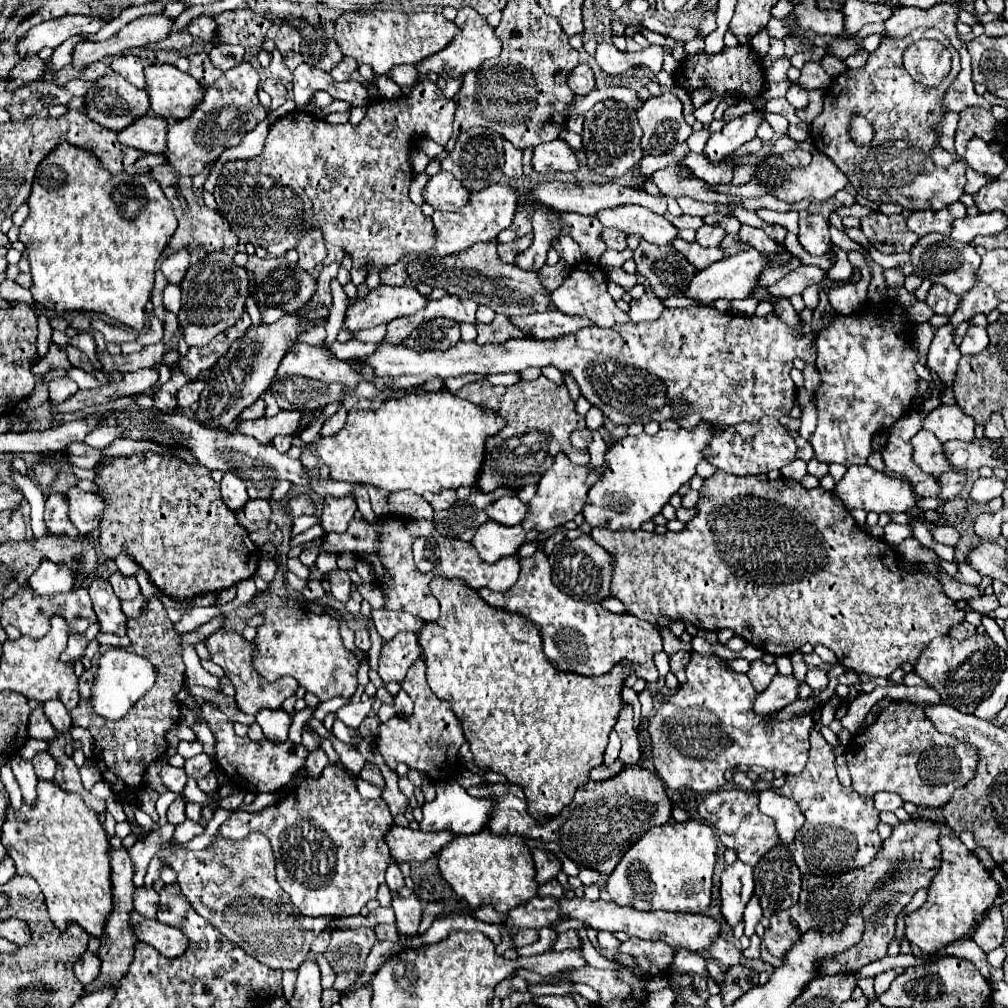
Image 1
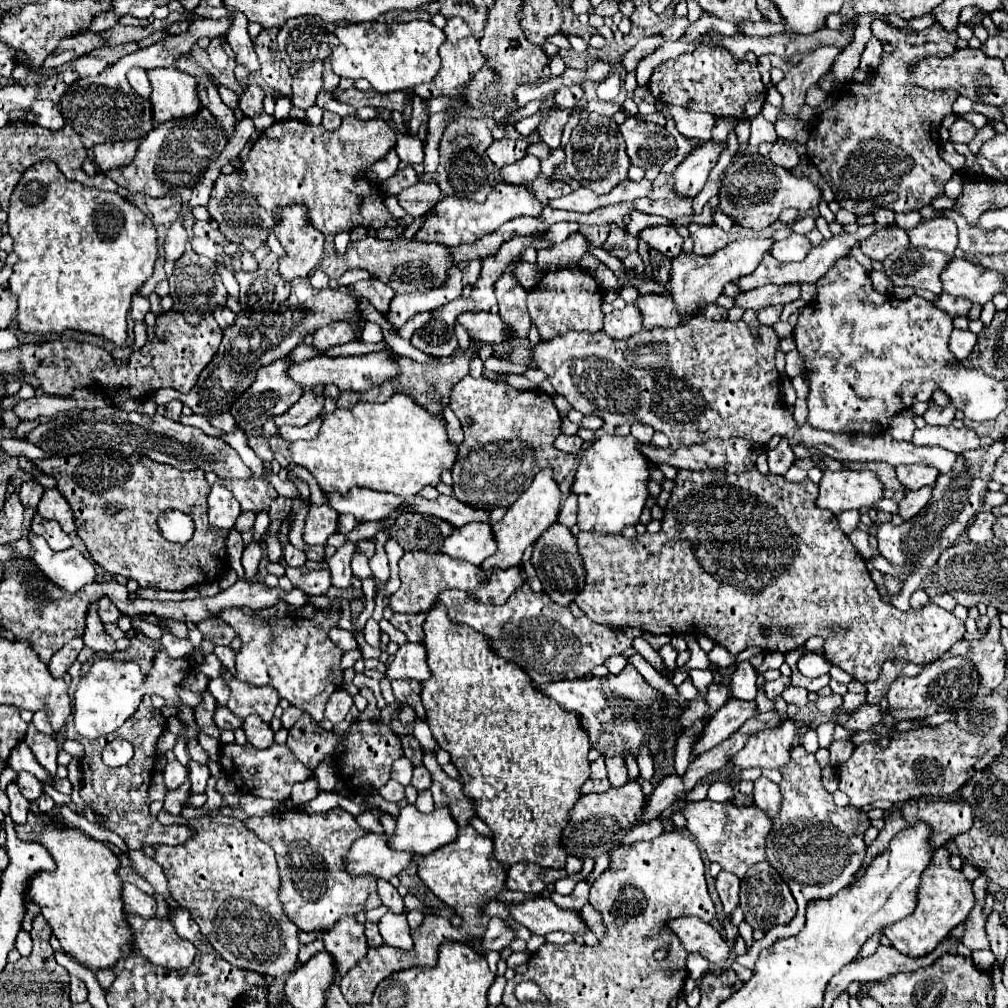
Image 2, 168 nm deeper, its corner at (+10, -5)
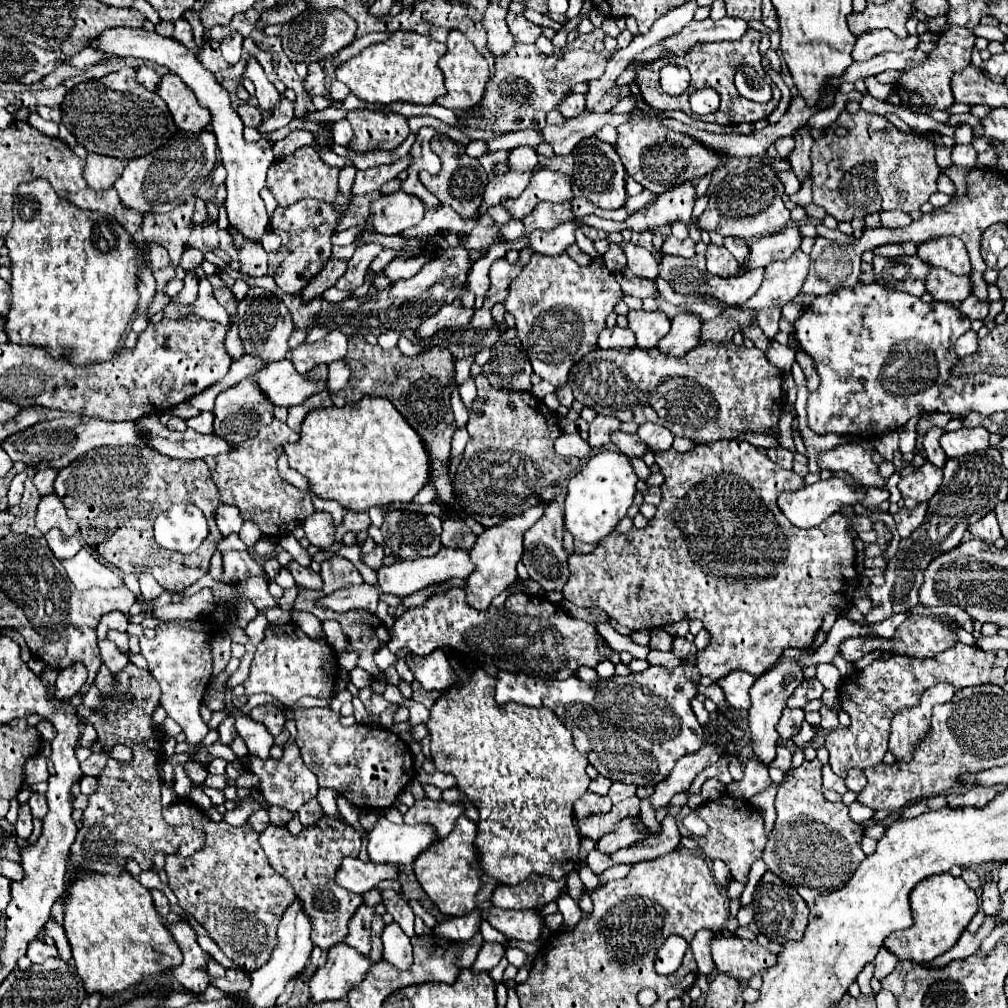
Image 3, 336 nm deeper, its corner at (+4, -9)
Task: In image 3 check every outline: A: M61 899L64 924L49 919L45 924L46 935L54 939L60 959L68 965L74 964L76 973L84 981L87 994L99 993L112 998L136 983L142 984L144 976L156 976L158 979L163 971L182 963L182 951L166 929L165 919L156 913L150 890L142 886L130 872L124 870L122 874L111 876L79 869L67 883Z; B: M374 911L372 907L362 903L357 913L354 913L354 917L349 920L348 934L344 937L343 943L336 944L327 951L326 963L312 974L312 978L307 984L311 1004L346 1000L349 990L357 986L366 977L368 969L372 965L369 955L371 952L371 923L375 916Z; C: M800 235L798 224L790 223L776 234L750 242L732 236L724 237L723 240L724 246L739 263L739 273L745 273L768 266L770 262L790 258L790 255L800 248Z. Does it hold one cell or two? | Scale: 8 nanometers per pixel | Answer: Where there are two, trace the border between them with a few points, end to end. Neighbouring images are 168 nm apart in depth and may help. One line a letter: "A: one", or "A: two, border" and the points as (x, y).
A: two, border (63, 925), (68, 944), (73, 963)
B: two, border (343, 943), (350, 945), (368, 957)
C: two, border (749, 242), (744, 260), (739, 265)

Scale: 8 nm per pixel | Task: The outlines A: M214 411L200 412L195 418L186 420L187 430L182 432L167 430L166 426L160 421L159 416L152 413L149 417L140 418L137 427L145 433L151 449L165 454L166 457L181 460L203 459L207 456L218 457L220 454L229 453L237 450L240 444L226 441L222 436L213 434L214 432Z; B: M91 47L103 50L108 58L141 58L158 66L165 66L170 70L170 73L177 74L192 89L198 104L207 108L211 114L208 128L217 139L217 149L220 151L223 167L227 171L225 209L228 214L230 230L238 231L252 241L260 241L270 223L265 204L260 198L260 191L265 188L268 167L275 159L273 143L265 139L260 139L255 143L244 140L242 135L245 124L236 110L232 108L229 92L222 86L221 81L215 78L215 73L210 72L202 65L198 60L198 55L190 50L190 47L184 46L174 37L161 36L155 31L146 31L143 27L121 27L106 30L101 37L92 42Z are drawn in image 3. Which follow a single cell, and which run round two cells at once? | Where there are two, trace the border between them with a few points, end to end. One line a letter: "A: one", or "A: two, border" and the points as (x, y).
A: two, border (187, 428), (190, 427), (200, 433), (212, 433)
B: one

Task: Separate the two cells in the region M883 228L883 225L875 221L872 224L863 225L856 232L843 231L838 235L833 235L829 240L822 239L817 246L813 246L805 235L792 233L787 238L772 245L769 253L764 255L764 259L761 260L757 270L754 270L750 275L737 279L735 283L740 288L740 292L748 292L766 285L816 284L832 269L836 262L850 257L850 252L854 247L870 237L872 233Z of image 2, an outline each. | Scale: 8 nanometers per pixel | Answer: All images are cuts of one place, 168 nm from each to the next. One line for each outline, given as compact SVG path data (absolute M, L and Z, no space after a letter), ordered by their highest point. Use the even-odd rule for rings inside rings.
M875 221L872 224L863 225L858 228L856 232L849 233L843 231L838 235L833 235L829 240L822 239L820 244L813 246L806 258L801 261L780 263L775 260L770 253L767 253L764 255L764 259L761 260L757 270L754 270L750 275L737 279L735 283L738 285L738 288L740 288L740 292L748 292L766 285L816 284L816 282L819 282L820 278L832 269L832 266L834 266L836 262L841 261L843 258L850 257L850 252L854 247L857 247L860 242L870 237L872 233L880 231L880 229L883 228L883 225L878 224L878 222Z
M792 233L787 238L774 243L770 255L780 263L801 261L806 258L813 244L802 234Z

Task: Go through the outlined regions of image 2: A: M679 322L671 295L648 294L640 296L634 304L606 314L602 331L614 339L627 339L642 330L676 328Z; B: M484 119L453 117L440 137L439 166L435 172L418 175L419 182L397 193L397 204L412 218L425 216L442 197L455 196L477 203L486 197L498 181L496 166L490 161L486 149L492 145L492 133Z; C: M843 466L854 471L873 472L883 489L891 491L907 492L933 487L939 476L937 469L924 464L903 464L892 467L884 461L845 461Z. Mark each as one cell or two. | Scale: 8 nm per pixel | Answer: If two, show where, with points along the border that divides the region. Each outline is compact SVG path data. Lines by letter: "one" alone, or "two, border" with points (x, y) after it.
A: two, border (633, 305), (637, 307), (641, 315), (643, 329)
B: two, border (419, 181), (433, 181), (442, 196)
C: two, border (895, 467), (895, 478), (906, 491)

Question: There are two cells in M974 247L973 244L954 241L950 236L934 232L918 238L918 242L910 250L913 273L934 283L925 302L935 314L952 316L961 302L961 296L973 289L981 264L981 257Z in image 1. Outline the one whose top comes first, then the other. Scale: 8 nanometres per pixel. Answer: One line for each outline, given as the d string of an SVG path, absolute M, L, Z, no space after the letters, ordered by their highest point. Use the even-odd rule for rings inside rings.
M928 233L918 238L918 242L909 252L913 273L922 279L930 279L934 284L944 285L958 296L964 296L973 289L981 264L981 257L974 247L973 244L954 241L950 236L941 233Z
M934 284L928 291L925 302L935 314L952 316L961 302L961 296L952 293L944 285Z

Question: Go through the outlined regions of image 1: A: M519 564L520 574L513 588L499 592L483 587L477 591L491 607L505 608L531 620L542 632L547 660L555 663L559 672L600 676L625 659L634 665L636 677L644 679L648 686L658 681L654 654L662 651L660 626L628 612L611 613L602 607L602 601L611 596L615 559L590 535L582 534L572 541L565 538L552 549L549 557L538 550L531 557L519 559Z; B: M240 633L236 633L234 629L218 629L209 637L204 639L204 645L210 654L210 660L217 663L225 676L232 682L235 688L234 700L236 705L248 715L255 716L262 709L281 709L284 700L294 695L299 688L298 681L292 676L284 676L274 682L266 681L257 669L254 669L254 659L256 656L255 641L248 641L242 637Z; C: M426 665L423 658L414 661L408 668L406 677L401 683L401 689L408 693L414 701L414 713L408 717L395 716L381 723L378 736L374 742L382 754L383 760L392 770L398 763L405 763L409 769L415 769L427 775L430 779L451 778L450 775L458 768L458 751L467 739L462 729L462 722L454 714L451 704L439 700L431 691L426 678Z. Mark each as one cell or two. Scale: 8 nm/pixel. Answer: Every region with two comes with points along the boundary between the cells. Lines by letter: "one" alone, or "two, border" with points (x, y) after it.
A: two, border (549, 557), (548, 564), (551, 569), (551, 580), (563, 592), (576, 600), (600, 604)
B: one
C: one

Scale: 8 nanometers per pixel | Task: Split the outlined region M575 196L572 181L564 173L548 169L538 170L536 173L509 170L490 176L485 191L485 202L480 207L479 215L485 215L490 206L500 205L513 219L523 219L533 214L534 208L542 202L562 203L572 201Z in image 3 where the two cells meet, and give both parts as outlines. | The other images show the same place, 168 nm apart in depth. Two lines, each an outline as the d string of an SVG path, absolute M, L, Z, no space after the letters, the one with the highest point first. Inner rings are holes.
M542 169L533 173L530 185L518 198L501 199L500 206L513 219L523 219L533 214L534 208L542 202L562 203L572 201L575 196L572 181L564 173Z
M509 170L503 174L490 176L485 191L485 202L480 207L479 215L485 215L490 206L500 205L501 199L518 198L530 185L533 173Z

